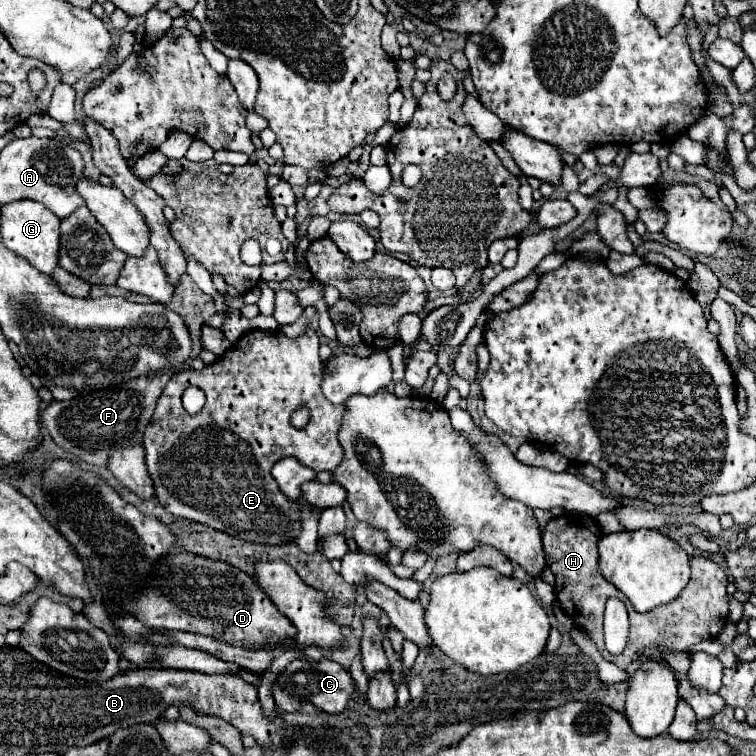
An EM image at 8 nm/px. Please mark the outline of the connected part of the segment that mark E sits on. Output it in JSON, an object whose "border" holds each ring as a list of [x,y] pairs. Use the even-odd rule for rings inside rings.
{"border":[[[310,327],[306,329],[306,333],[298,339],[288,339],[280,329],[276,331],[262,331],[262,329],[250,329],[246,331],[246,335],[242,335],[242,339],[234,345],[234,349],[228,349],[228,353],[218,359],[216,363],[212,365],[206,365],[202,371],[180,371],[176,377],[172,377],[168,381],[168,385],[164,387],[160,399],[158,399],[158,405],[156,405],[156,411],[146,427],[146,433],[144,433],[144,449],[146,449],[146,467],[148,467],[148,473],[154,481],[154,489],[156,489],[156,499],[160,501],[160,505],[172,513],[174,517],[182,517],[182,519],[190,519],[190,521],[198,521],[202,525],[208,525],[216,531],[224,531],[228,535],[234,535],[242,541],[250,541],[250,543],[260,543],[260,545],[288,545],[288,543],[296,543],[296,539],[300,537],[302,533],[302,507],[300,507],[300,499],[294,499],[290,501],[278,487],[276,479],[270,475],[270,469],[274,467],[276,461],[280,461],[282,457],[288,457],[288,455],[294,455],[300,463],[312,467],[314,471],[334,471],[338,467],[338,461],[344,459],[344,451],[340,447],[340,443],[336,441],[338,437],[338,431],[340,431],[340,423],[342,423],[342,417],[346,415],[346,407],[344,405],[330,405],[326,401],[326,397],[320,393],[320,365],[322,365],[322,359],[318,355],[318,335],[316,331],[312,331]],[[188,385],[194,385],[194,387],[200,387],[204,393],[206,393],[206,405],[202,407],[200,413],[196,415],[190,415],[186,413],[186,409],[182,407],[182,393]],[[298,405],[308,405],[310,407],[310,423],[306,425],[306,429],[294,429],[290,425],[290,415],[294,413],[294,409]]]}

